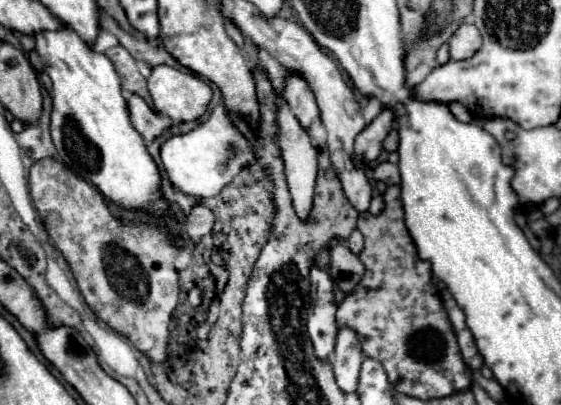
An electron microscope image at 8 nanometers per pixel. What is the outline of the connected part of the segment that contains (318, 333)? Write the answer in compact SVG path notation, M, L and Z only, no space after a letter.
M313 267L311 283L315 283L317 305L309 315L307 331L313 341L315 355L319 359L329 359L335 349L335 339L337 339L337 331L339 331L339 327L335 323L337 303L335 303L335 295L333 295L333 281L319 267Z

